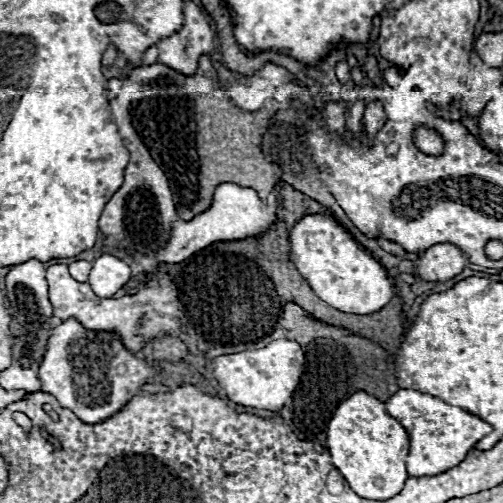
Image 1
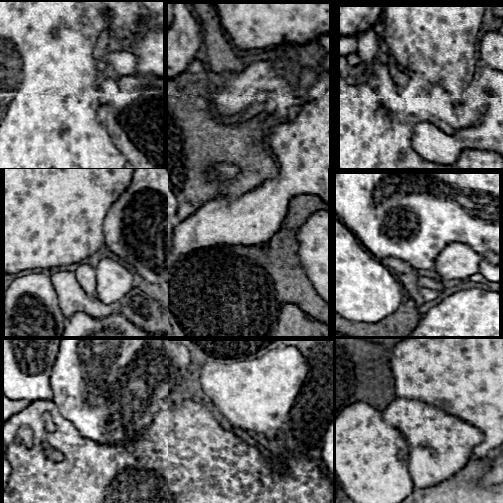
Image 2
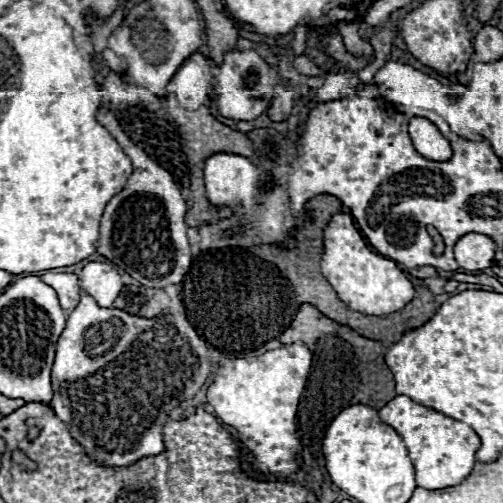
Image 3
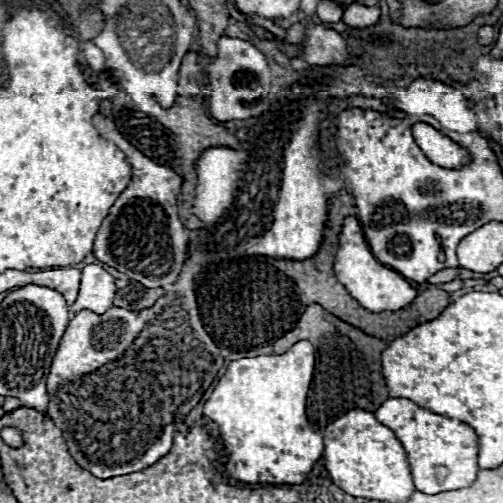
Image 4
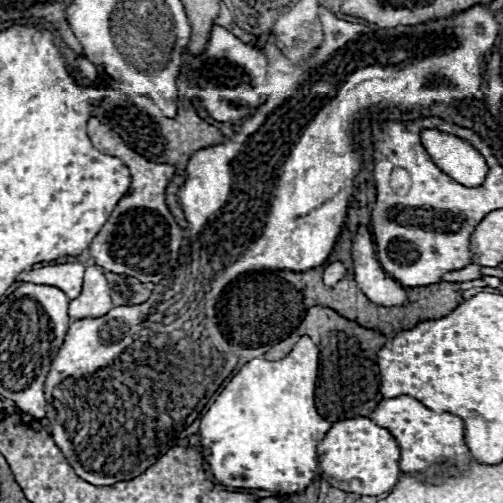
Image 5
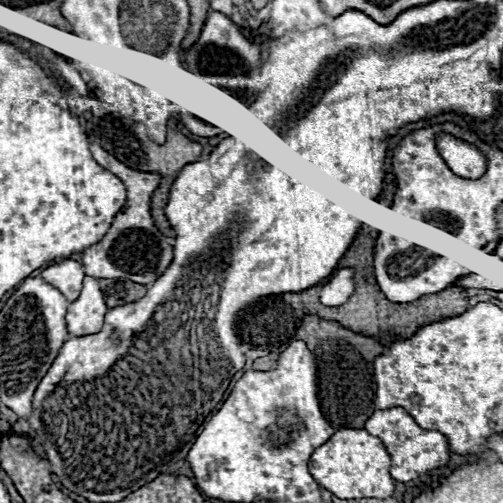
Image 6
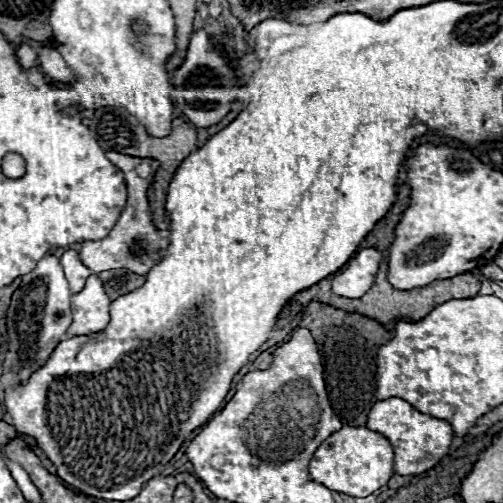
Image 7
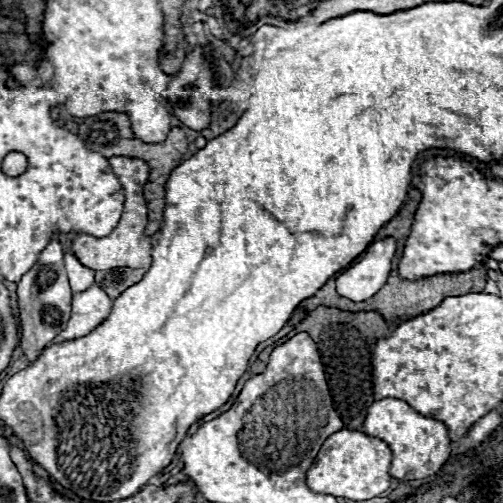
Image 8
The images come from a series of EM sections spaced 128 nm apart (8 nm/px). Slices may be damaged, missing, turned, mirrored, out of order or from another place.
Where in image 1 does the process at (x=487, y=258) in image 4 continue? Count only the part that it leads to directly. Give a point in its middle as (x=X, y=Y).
(x=443, y=262)

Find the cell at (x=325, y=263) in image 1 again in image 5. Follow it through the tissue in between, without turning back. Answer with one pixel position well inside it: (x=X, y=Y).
(x=382, y=290)

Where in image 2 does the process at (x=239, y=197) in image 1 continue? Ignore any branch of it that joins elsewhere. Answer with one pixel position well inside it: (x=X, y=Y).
(x=364, y=160)

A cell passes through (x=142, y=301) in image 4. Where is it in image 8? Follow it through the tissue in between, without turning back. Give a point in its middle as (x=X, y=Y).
(x=114, y=282)

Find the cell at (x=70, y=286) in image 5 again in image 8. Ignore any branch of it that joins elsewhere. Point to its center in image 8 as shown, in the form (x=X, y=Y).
(x=82, y=278)

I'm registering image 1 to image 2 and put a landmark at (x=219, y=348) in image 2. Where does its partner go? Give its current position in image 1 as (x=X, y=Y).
(x=222, y=342)

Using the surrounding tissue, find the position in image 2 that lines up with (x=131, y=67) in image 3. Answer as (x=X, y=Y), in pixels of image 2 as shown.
(x=125, y=68)

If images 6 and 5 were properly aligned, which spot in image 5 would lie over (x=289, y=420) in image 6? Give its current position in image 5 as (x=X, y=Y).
(x=291, y=415)

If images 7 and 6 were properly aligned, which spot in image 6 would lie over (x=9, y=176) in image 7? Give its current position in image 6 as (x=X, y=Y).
(x=6, y=183)

